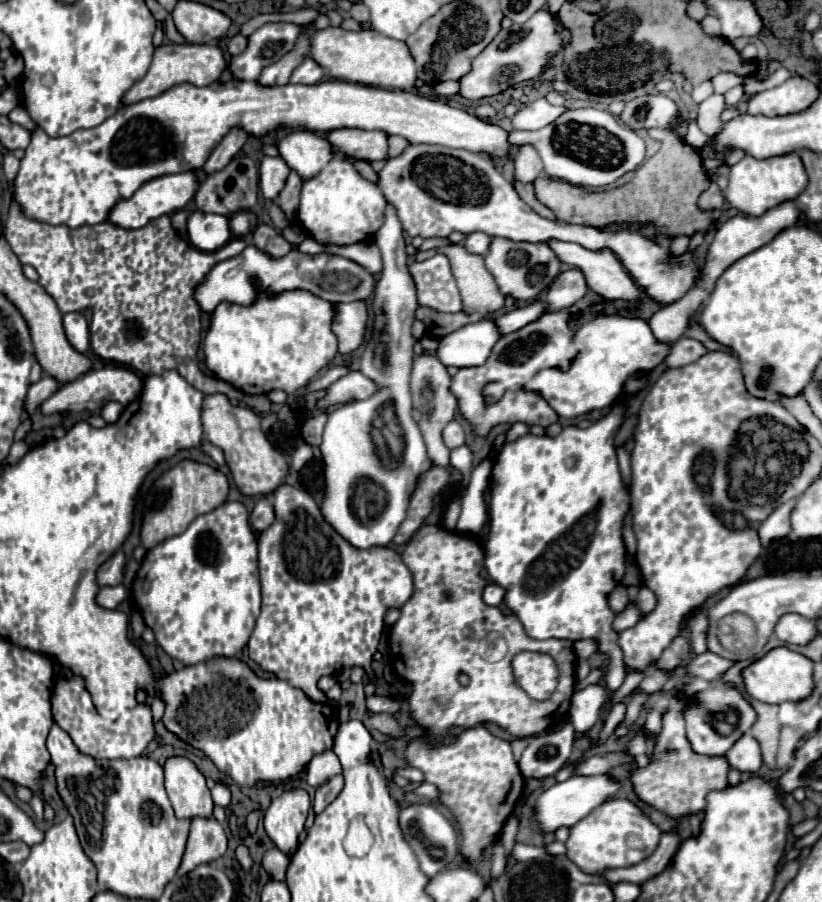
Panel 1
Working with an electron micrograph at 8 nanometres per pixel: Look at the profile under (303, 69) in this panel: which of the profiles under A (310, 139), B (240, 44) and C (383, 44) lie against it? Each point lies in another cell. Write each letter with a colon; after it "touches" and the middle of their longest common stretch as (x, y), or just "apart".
A: apart
B: apart
C: touches (319, 64)

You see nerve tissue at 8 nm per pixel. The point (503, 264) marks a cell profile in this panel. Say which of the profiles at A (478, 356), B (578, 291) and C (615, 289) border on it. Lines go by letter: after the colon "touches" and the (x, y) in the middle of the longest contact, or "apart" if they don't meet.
A: apart
B: touches (551, 283)
C: touches (555, 253)

